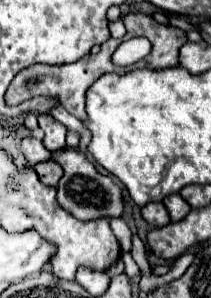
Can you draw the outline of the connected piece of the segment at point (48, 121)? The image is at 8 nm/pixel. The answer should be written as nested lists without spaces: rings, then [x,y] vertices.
[[[38,115],[38,125],[44,131],[44,145],[50,151],[62,149],[64,147],[64,139],[66,139],[66,127],[62,123],[58,123],[52,115]]]

